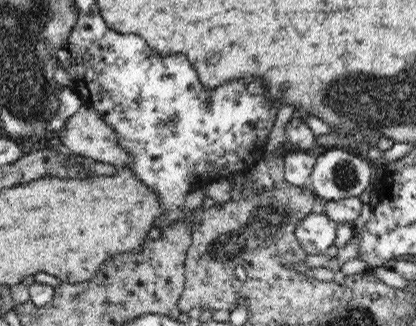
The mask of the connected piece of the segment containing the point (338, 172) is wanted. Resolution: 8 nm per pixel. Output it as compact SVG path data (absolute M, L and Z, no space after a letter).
M329 147L316 158L307 186L319 197L340 201L364 193L370 175L370 165L363 156L354 157L340 147Z

